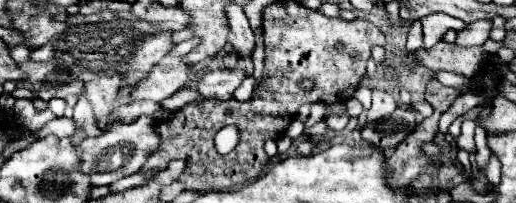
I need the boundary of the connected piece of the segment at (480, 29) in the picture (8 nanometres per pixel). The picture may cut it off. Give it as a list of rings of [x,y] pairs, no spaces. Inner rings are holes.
[[[476,21],[476,23],[468,25],[468,29],[464,29],[464,31],[458,33],[456,43],[464,45],[464,47],[470,47],[470,45],[478,45],[480,47],[480,45],[486,43],[490,29],[492,29],[490,21]]]

